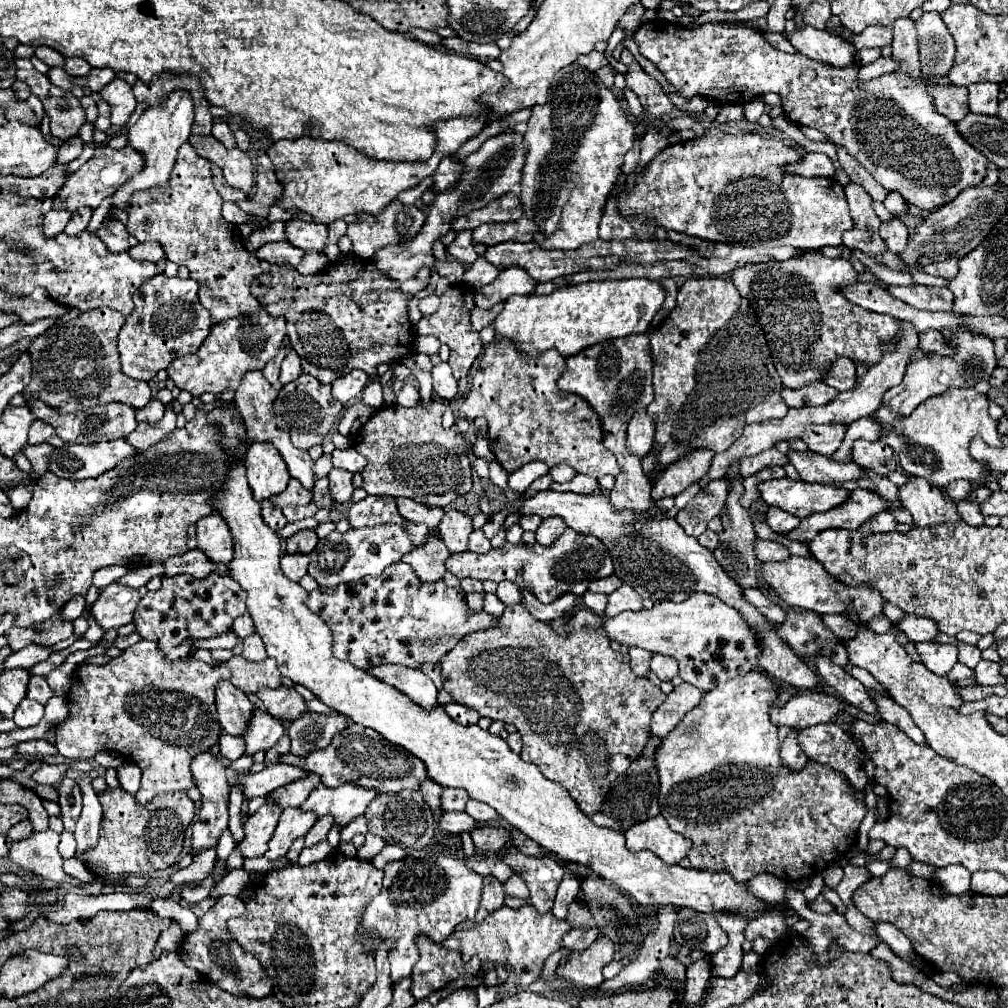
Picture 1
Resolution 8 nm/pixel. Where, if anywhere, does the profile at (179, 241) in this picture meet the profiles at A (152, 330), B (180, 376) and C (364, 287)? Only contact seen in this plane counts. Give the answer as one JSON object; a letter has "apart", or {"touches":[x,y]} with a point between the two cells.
{"A":{"touches":[200,301]},"B":{"touches":[237,316]},"C":{"touches":[252,293]}}

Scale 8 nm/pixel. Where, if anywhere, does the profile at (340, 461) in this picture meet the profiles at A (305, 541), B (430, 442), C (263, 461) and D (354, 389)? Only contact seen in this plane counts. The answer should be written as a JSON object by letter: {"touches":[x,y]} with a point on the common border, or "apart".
{"A":"apart","B":{"touches":[362,456]},"C":"apart","D":"apart"}

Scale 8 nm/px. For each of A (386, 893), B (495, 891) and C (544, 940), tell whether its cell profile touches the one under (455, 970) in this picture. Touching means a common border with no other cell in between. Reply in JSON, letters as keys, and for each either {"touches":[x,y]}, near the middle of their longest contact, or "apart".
{"A":{"touches":[418,949]},"B":"apart","C":{"touches":[460,954]}}

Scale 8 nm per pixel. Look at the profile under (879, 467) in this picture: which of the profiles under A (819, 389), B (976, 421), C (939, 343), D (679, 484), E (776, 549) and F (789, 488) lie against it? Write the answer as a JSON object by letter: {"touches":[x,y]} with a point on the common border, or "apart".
{"A":"apart","B":{"touches":[892,450]},"C":"apart","D":"apart","E":"apart","F":"apart"}

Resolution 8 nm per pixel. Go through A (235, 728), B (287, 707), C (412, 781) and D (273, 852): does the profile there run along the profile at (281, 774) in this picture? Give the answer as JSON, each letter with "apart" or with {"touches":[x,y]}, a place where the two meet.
{"A":"apart","B":"apart","C":{"touches":[294,765]},"D":"apart"}

